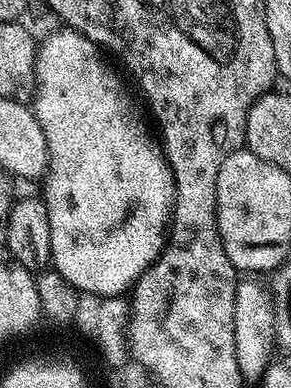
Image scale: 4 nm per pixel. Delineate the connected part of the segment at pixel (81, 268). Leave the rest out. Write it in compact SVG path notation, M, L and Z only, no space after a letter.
M61 30L54 32L46 41L39 43L34 57L34 83L36 85L32 97L34 116L40 122L40 130L44 132L44 142L48 148L49 161L46 163L44 181L46 185L40 191L41 199L46 201L46 213L48 214L48 226L52 234L52 261L53 271L58 272L79 293L91 292L94 296L110 296L106 298L118 298L122 291L129 289L134 281L141 278L150 267L156 263L158 256L166 246L168 229L172 223L174 214L174 172L170 163L166 160L166 154L162 150L159 137L150 133L138 104L126 93L122 80L101 60L100 49L97 44L86 36L73 30Z

